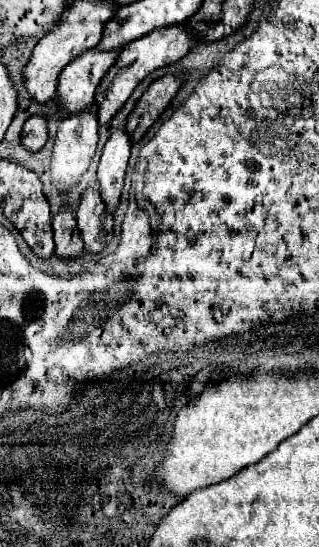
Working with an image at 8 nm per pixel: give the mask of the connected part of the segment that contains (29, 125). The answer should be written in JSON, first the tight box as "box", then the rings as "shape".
{"box":[21,116,47,152],"shape":[[[33,116],[23,124],[21,144],[29,152],[39,152],[47,142],[47,120],[43,116]]]}

